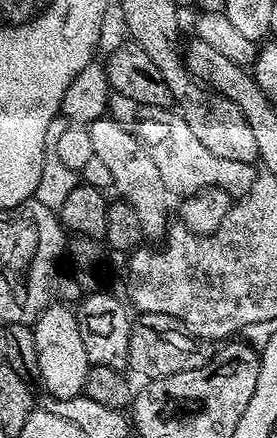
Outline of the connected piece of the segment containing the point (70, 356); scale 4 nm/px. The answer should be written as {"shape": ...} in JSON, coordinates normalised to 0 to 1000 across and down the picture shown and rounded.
{"shape":[[[191,692],[130,726],[119,740],[134,806],[141,808],[137,872],[155,872],[166,900],[191,911],[245,911],[300,900],[307,861],[332,838],[307,815],[307,785],[292,781],[285,724],[253,699]]]}

